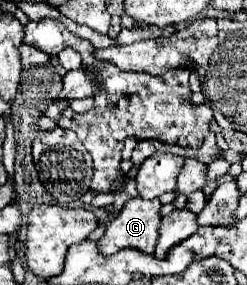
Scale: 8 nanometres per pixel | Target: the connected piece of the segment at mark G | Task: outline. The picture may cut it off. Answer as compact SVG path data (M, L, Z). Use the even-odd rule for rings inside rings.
M131 198L123 210L109 222L97 248L103 256L113 256L123 248L135 248L143 254L153 254L159 234L159 198Z

